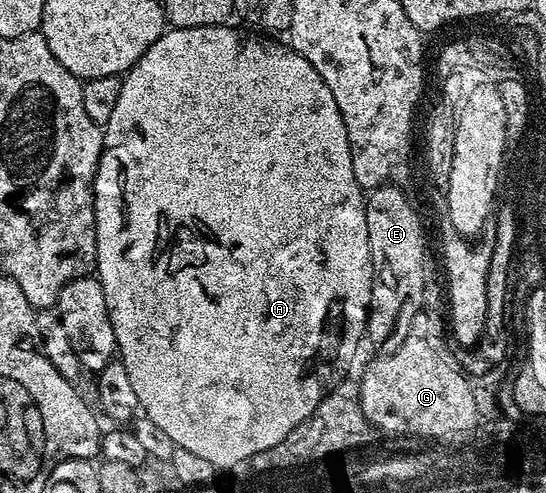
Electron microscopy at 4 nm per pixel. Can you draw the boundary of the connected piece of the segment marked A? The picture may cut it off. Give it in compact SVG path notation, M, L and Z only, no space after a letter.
M232 24L222 26L203 26L202 28L168 28L164 35L144 55L129 68L122 78L122 92L114 104L114 112L104 127L104 151L98 164L98 172L94 180L94 212L96 213L96 269L95 277L102 284L102 292L106 292L106 308L110 308L110 324L114 324L114 336L119 361L124 363L126 372L130 375L130 384L138 396L138 404L143 417L150 419L166 436L170 436L173 444L186 448L186 452L194 452L194 456L202 456L202 460L210 460L217 471L224 472L231 466L251 463L258 452L266 452L278 444L298 424L302 424L318 408L318 404L328 391L345 377L348 365L356 354L356 349L366 338L368 329L368 305L372 295L372 257L370 256L370 240L366 232L366 201L365 191L360 189L358 180L354 180L354 164L350 156L350 144L346 136L346 124L342 120L342 112L338 112L338 104L334 104L334 96L330 88L318 76L318 72L291 45L280 42L263 42L260 38L247 38L239 34Z

